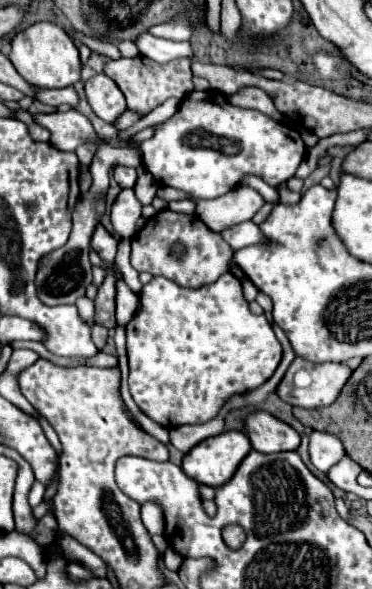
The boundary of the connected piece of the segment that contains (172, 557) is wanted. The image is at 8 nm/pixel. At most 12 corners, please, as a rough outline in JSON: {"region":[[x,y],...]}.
{"region":[[167,548],[163,562],[169,570],[177,572],[183,556]]}

